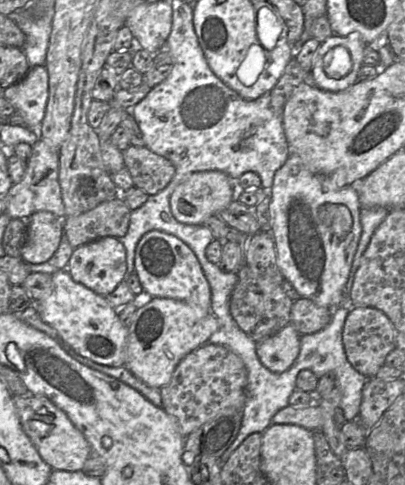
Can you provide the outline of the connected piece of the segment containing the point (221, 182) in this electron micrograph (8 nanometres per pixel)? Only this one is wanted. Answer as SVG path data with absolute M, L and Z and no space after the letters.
M217 170L193 172L174 189L170 197L170 209L181 223L203 225L212 215L219 215L233 201L233 180Z

